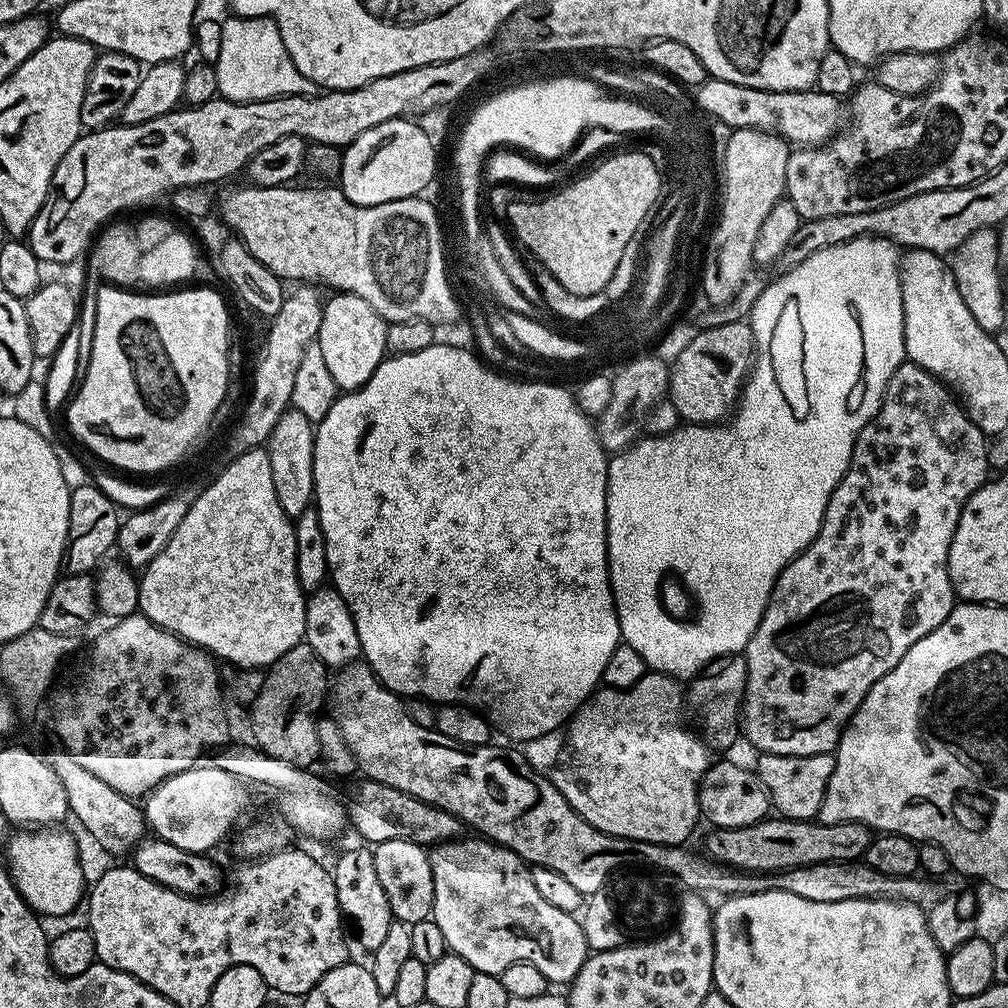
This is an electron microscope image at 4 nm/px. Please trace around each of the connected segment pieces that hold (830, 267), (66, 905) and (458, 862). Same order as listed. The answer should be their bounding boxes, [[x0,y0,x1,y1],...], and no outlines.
[[606,236,906,682],[6,826,86,918],[428,838,590,985]]

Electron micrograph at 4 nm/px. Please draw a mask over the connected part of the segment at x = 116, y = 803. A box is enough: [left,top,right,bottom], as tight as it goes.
[46,746,146,858]

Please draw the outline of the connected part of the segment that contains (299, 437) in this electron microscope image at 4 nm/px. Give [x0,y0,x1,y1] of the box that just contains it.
[266,410,316,516]

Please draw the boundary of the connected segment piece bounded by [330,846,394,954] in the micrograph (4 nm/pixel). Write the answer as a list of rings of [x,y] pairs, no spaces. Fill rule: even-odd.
[[[368,846],[360,847],[364,848],[346,849],[337,858],[336,865],[331,865],[330,871],[341,917],[345,921],[352,920],[361,946],[365,948],[365,953],[371,954],[385,940],[394,917],[390,910],[390,902],[386,902],[386,892],[378,882],[378,872],[374,870],[373,849]]]

